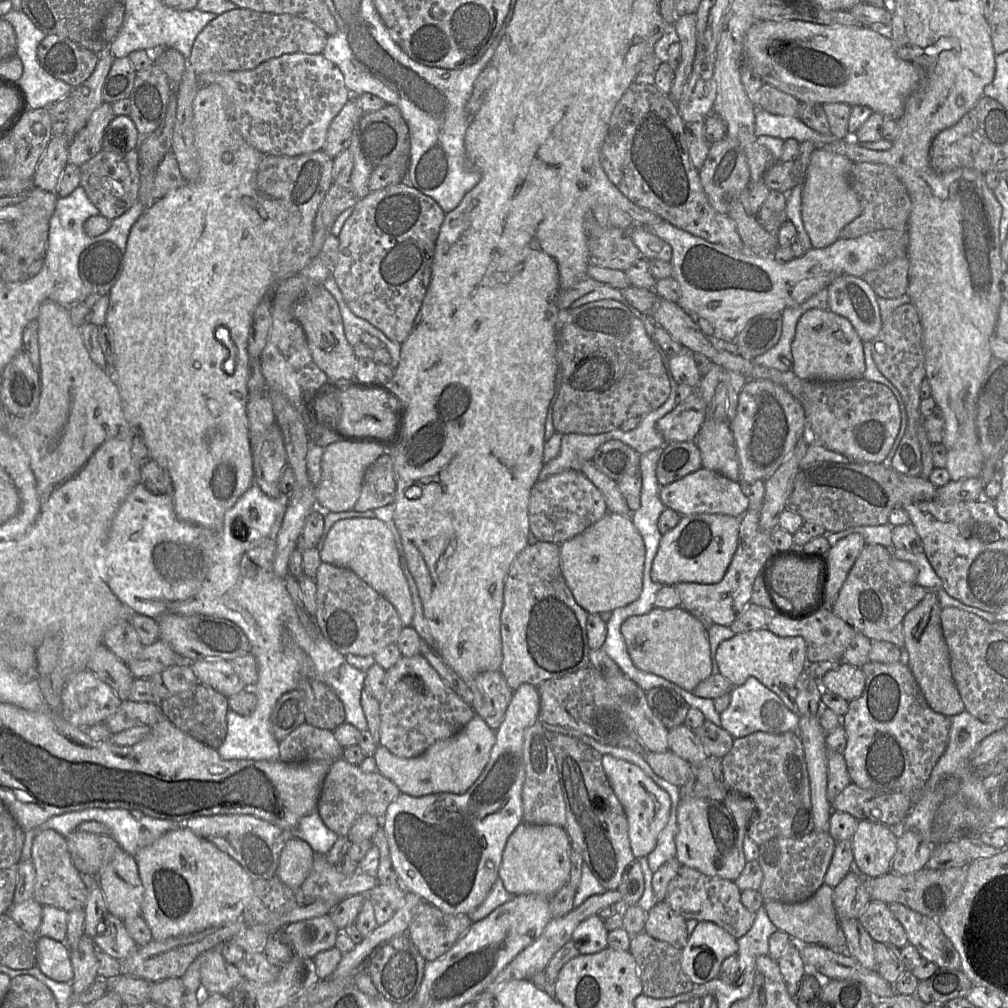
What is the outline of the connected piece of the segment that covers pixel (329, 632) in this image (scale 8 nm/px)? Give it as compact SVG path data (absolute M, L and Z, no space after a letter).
M321 562L316 573L314 622L326 640L341 654L375 655L398 640L403 628L390 601L376 592L349 568Z

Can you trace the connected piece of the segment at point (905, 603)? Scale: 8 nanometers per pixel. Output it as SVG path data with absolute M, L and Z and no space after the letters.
M866 544L852 566L831 611L870 640L904 647L903 619L926 596L927 589L901 578L892 563L890 549Z

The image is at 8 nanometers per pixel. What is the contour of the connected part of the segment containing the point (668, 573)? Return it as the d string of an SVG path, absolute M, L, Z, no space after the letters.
M721 514L683 516L676 527L662 535L652 564L651 578L664 586L678 583L719 583L736 552L740 518Z

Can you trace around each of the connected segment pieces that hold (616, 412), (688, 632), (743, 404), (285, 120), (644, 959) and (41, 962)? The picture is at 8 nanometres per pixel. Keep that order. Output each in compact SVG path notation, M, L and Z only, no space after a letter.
M614 299L568 309L558 334L556 359L561 385L552 421L561 434L600 434L618 429L627 419L658 409L670 393L662 358L645 326Z
M654 607L645 615L627 618L621 625L621 633L631 660L644 672L665 678L686 691L692 691L700 682L712 675L708 629L685 608Z
M748 380L740 394L736 414L729 423L740 464L738 483L751 484L769 478L793 451L806 432L801 403L783 386L770 380Z
M290 53L283 54L279 57L272 58L268 61L261 63L255 69L241 70L241 71L226 71L226 72L205 72L199 75L201 85L205 84L218 84L225 92L227 101L229 103L229 117L231 119L234 129L244 138L244 140L251 146L256 148L263 154L270 155L286 155L297 156L322 150L326 141L328 127L335 116L340 112L347 101L354 95L347 89L344 76L341 70L326 59L322 53L320 54L307 54L307 53Z
M641 932L632 938L629 952L633 955L642 983L642 994L652 998L671 998L690 992L695 984L681 969L682 949Z
M38 936L36 966L44 975L56 982L69 982L73 978L70 951L65 942Z

